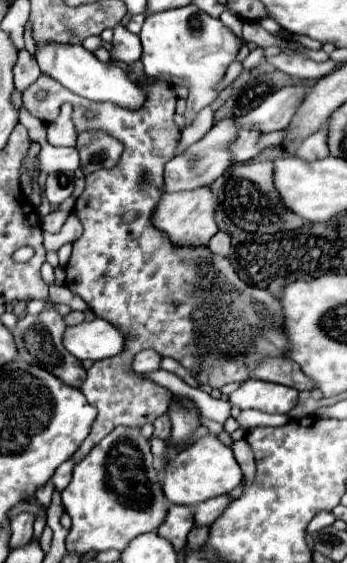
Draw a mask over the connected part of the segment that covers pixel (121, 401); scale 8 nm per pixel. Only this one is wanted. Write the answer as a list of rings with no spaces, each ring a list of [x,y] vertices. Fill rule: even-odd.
[[[140,60],[130,64],[132,72],[130,78],[138,84],[142,84],[148,90],[146,104],[132,112],[124,110],[112,102],[88,102],[86,98],[78,98],[64,86],[60,86],[56,80],[50,80],[48,76],[40,76],[22,96],[24,106],[28,112],[36,118],[40,118],[44,124],[52,122],[60,106],[64,102],[70,102],[74,106],[72,120],[76,124],[78,132],[84,130],[104,130],[110,136],[118,138],[124,144],[124,154],[120,156],[118,164],[110,170],[98,170],[94,174],[86,176],[86,190],[76,200],[74,214],[82,222],[82,236],[72,246],[72,256],[66,266],[66,286],[78,294],[96,316],[116,324],[120,330],[128,334],[128,346],[122,354],[96,362],[82,384],[82,394],[86,400],[98,410],[98,418],[92,424],[92,430],[88,438],[82,442],[82,446],[72,454],[74,464],[86,458],[86,454],[116,426],[128,426],[128,428],[142,428],[144,424],[154,422],[156,416],[164,414],[164,410],[154,410],[154,394],[148,394],[144,390],[144,378],[138,376],[130,364],[134,354],[138,354],[144,348],[152,348],[162,356],[172,356],[178,360],[200,384],[210,384],[212,388],[222,388],[230,382],[244,382],[250,378],[252,366],[258,366],[268,356],[282,356],[284,348],[290,346],[288,338],[284,338],[284,310],[276,296],[272,296],[268,290],[262,288],[250,288],[244,280],[238,278],[228,258],[212,254],[208,246],[174,246],[166,233],[158,230],[152,224],[152,214],[160,202],[160,196],[164,190],[160,186],[164,184],[164,164],[176,156],[176,148],[180,142],[180,130],[174,124],[174,108],[176,108],[176,88],[168,82],[158,82],[152,86],[146,86],[140,78],[144,76]],[[44,90],[46,98],[38,100],[36,92]],[[86,112],[94,112],[96,116],[92,120],[86,118]]]

